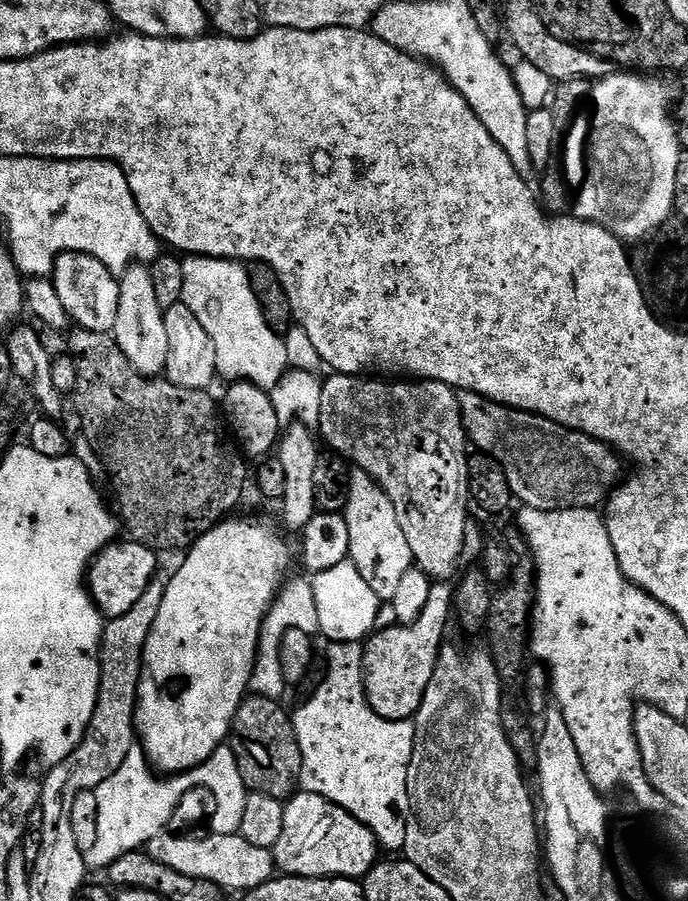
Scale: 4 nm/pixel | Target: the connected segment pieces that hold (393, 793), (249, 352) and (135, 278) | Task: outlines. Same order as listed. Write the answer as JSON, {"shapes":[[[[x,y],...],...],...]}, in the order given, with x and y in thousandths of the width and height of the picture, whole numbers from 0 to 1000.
{"shapes":[[[[488,721],[475,725],[477,748],[465,762],[446,774],[448,778],[424,795],[424,805],[439,832],[439,859],[436,875],[451,881],[462,881],[507,901],[547,928],[547,935],[564,948],[586,947],[590,935],[590,917],[596,903],[596,876],[593,851],[599,845],[605,805],[599,799],[563,799],[535,782],[529,769],[529,748],[520,728],[512,721]]],[[[273,284],[265,300],[265,326],[265,335],[282,344],[282,353],[294,357],[305,380],[311,380],[315,416],[331,424],[358,423],[397,434],[422,405],[411,374],[387,361],[375,331],[363,322],[359,296],[342,289]]],[[[193,293],[173,307],[174,330],[172,331],[172,353],[166,372],[169,383],[183,393],[189,406],[211,420],[227,420],[241,406],[241,393],[247,388],[241,381],[238,342],[230,340],[230,330],[224,326],[224,309],[219,296]]]]}

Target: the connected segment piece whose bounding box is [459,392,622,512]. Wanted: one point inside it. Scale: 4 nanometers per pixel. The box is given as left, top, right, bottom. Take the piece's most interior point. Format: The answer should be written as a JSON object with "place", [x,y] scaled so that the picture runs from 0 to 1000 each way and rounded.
{"place":[799,518]}

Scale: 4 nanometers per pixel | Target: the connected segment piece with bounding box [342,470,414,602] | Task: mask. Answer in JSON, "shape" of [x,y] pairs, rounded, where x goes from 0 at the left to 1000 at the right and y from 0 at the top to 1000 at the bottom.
{"shape":[[[517,522],[512,525],[509,553],[497,572],[509,588],[506,622],[554,668],[568,668],[578,655],[578,646],[584,646],[584,637],[602,626],[590,593],[584,593],[578,570],[573,570],[573,557],[567,557],[561,547],[531,524]]]}

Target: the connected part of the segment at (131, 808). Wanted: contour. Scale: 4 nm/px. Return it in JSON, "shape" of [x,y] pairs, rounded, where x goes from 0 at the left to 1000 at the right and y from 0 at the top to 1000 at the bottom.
{"shape":[[[195,828],[189,837],[183,837],[183,846],[166,855],[163,862],[154,868],[148,868],[138,875],[142,886],[142,931],[128,947],[125,954],[145,966],[156,964],[177,948],[189,948],[199,945],[198,937],[198,865],[218,857],[215,840],[209,837],[209,831]]]}

